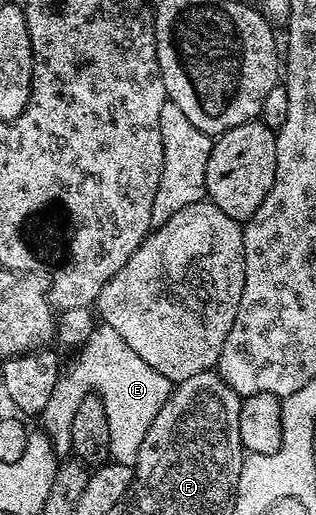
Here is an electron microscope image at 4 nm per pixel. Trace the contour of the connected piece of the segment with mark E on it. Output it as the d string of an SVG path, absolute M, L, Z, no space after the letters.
M103 323L95 326L84 345L75 350L74 356L76 358L69 365L67 362L61 372L54 395L50 395L50 403L46 403L42 414L43 428L52 440L53 450L60 455L72 453L74 411L78 411L78 403L94 391L104 405L108 420L111 460L117 465L132 465L142 447L142 439L146 439L146 431L150 431L150 423L154 423L154 415L162 411L162 403L166 403L173 391L173 382L168 381L166 375L158 375L150 363L138 359L126 339L122 339L114 327Z

